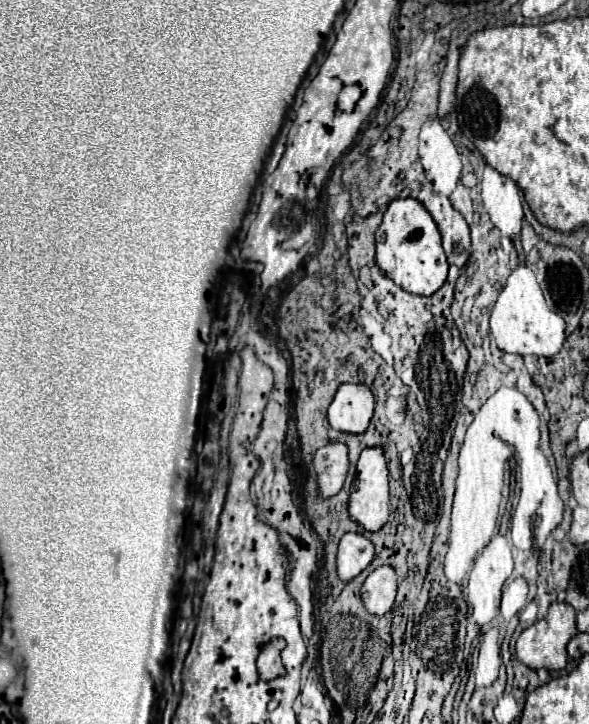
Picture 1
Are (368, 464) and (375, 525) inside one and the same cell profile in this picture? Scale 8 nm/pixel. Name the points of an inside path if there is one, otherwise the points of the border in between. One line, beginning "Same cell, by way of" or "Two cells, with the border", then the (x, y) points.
Same cell, by way of (371, 495)

